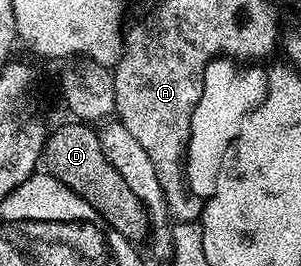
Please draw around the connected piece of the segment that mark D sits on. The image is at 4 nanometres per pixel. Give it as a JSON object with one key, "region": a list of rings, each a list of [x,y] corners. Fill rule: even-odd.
{"region":[[[70,121],[66,126],[59,127],[54,134],[52,131],[45,139],[43,162],[49,165],[46,166],[48,173],[71,188],[74,196],[87,200],[89,206],[95,208],[95,212],[103,216],[105,223],[119,232],[121,238],[127,239],[130,244],[141,244],[144,238],[146,241],[151,234],[151,223],[143,200],[131,192],[127,180],[123,180],[123,176],[115,172],[111,160],[103,156],[100,133],[83,121]]]}

